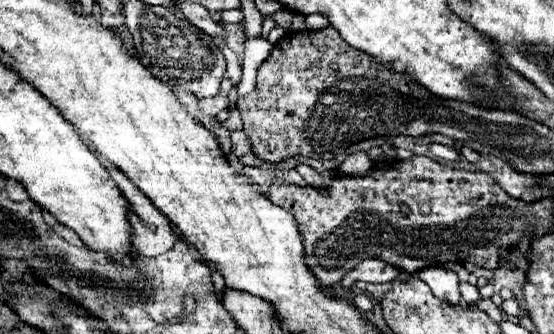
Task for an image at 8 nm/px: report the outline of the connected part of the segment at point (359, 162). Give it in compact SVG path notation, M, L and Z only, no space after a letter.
M357 152L351 154L338 170L341 174L349 174L349 176L365 176L365 172L371 170L371 160L365 152Z

